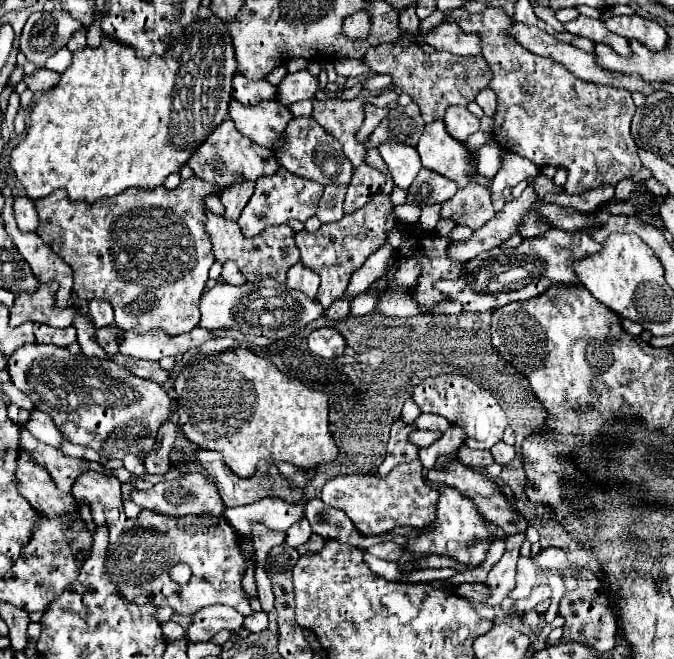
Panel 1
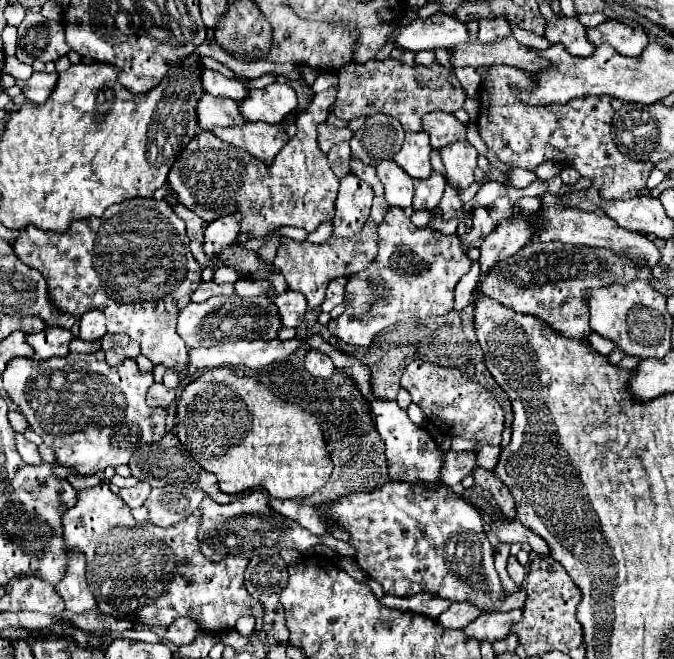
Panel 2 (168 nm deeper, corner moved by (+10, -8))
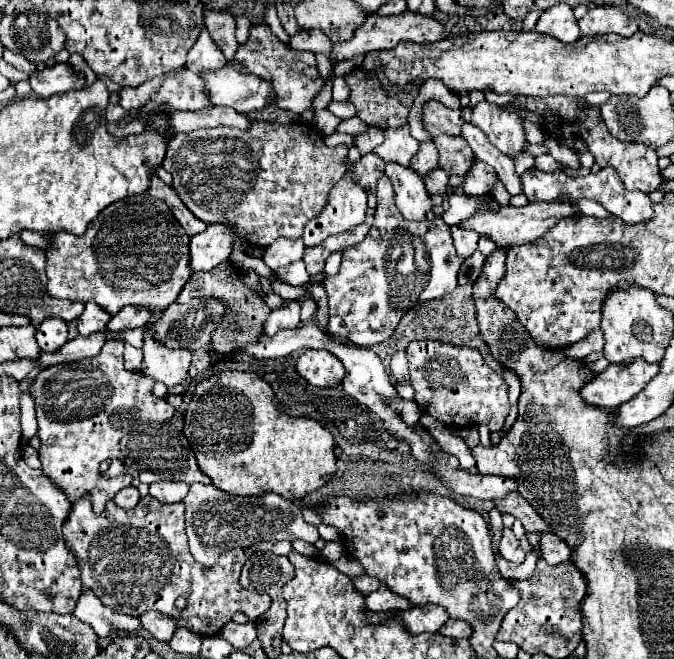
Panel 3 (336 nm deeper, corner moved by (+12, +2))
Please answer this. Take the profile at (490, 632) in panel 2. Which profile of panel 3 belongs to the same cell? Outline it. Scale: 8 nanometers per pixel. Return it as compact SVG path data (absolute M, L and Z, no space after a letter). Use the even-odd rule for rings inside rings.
M448 620L442 628L440 628L440 634L448 636L448 638L470 638L472 636L472 626L470 624L464 624L464 620Z

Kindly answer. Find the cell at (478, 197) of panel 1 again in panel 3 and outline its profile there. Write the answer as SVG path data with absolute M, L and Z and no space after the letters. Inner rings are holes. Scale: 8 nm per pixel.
M436 168L436 170L424 180L424 184L426 184L430 196L434 196L434 194L444 196L444 194L446 194L446 188L448 188L448 180L450 180L450 178L448 178L448 172L444 172L442 168Z

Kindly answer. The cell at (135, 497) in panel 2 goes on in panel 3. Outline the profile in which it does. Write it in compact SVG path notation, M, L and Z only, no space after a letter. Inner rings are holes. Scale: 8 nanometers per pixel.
M126 486L126 488L122 488L122 490L114 496L114 502L116 502L120 508L134 508L134 506L140 502L138 488L136 488L136 486Z

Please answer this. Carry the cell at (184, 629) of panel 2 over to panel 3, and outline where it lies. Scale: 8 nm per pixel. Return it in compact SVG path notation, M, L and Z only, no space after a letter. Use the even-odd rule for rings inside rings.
M144 612L140 616L140 622L158 640L170 640L174 636L176 628L178 628L176 618L168 616L168 614L162 614L162 612Z

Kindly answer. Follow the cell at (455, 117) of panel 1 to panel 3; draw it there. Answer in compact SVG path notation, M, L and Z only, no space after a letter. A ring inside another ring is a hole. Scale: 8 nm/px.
M430 100L424 104L424 128L432 134L452 134L452 136L460 136L462 134L462 110L450 110L446 108L442 102Z

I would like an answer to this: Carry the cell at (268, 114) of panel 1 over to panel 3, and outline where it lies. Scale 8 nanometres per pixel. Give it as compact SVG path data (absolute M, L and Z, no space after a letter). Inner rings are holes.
M182 70L174 78L148 80L136 88L122 88L120 106L124 110L134 108L156 108L168 104L172 110L200 110L210 108L208 92L204 92L204 80L190 70Z

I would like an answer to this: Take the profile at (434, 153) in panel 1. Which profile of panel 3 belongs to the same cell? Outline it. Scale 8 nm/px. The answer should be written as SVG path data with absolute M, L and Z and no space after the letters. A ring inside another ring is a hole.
M400 126L400 128L386 128L384 132L384 142L374 148L374 152L386 160L386 162L398 162L402 166L410 166L412 156L418 152L420 142L410 136L410 128Z

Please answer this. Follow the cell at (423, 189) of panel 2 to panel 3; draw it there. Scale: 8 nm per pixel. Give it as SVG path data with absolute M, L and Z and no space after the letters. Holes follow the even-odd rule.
M422 142L422 144L420 144L420 150L418 150L416 156L412 158L412 168L414 168L422 178L426 178L432 170L438 168L438 152L436 152L434 142Z

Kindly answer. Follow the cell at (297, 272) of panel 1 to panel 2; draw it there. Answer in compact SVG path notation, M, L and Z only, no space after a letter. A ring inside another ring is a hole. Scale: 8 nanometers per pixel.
M286 290L284 294L274 298L278 308L278 316L282 318L282 328L298 328L306 314L306 298L300 292Z

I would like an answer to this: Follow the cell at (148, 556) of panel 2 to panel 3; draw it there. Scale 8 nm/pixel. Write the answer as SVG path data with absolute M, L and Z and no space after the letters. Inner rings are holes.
M82 496L72 504L72 510L64 522L62 528L64 542L68 550L76 556L80 576L82 576L82 588L92 590L108 608L140 616L148 610L160 610L164 614L172 614L178 618L178 626L184 626L200 636L214 636L220 632L224 624L232 620L236 612L244 612L250 620L258 620L268 608L270 608L270 596L268 594L252 594L238 584L240 568L244 566L244 550L230 550L219 557L214 568L204 568L200 562L196 562L188 550L188 538L184 532L184 504L160 504L152 496L146 496L138 502L136 508L120 510L116 508L114 500L108 500L104 506L104 512L96 514L92 508L90 496ZM182 596L188 600L186 612L178 610L174 600Z

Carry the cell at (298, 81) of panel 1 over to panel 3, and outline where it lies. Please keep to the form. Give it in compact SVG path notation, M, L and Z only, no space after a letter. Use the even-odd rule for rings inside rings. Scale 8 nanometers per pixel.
M222 68L220 72L202 74L206 82L206 92L210 94L210 102L216 106L230 106L238 112L252 112L272 104L276 96L272 96L272 84L264 84L260 76L244 76L230 68Z

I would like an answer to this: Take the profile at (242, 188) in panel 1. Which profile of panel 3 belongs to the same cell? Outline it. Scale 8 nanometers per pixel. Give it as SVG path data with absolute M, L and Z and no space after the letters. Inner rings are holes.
M210 224L204 232L190 240L190 266L194 272L212 270L222 262L228 262L234 250L236 230L232 224Z

